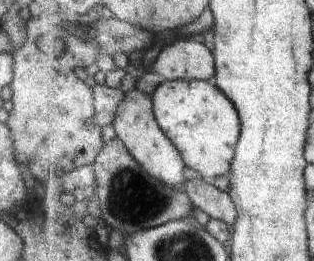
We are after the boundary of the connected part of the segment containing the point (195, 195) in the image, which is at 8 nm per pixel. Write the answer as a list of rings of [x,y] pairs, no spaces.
[[[205,178],[188,180],[184,189],[194,207],[207,213],[211,219],[223,220],[235,228],[239,221],[239,212],[229,192],[220,190]]]

